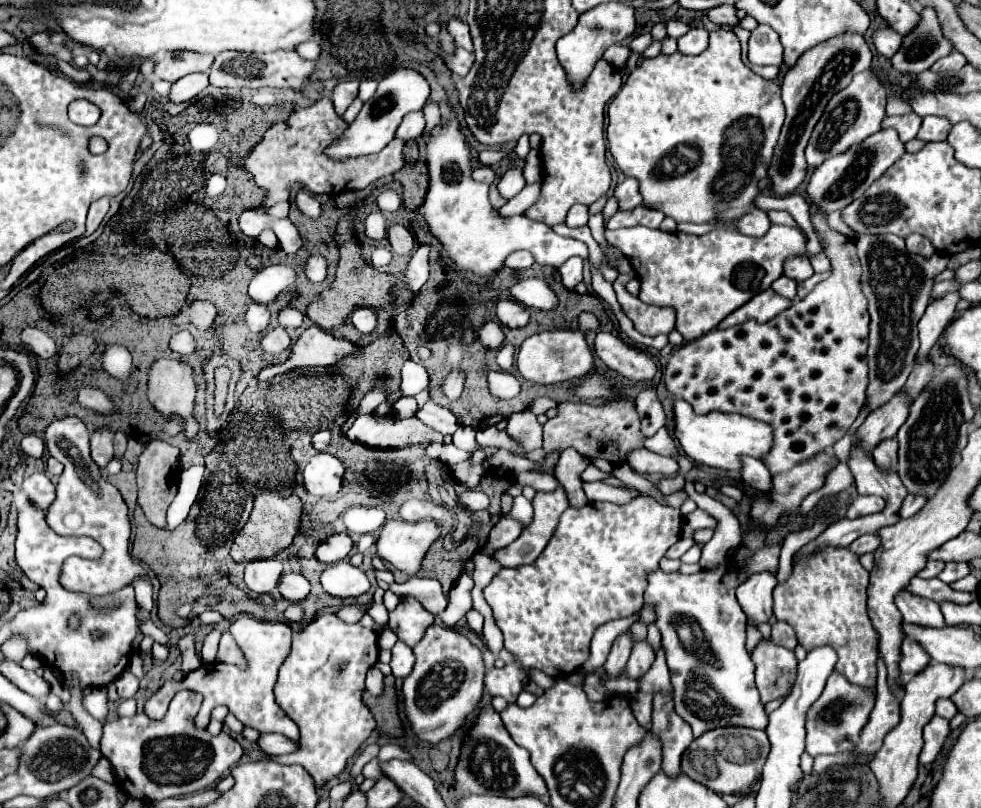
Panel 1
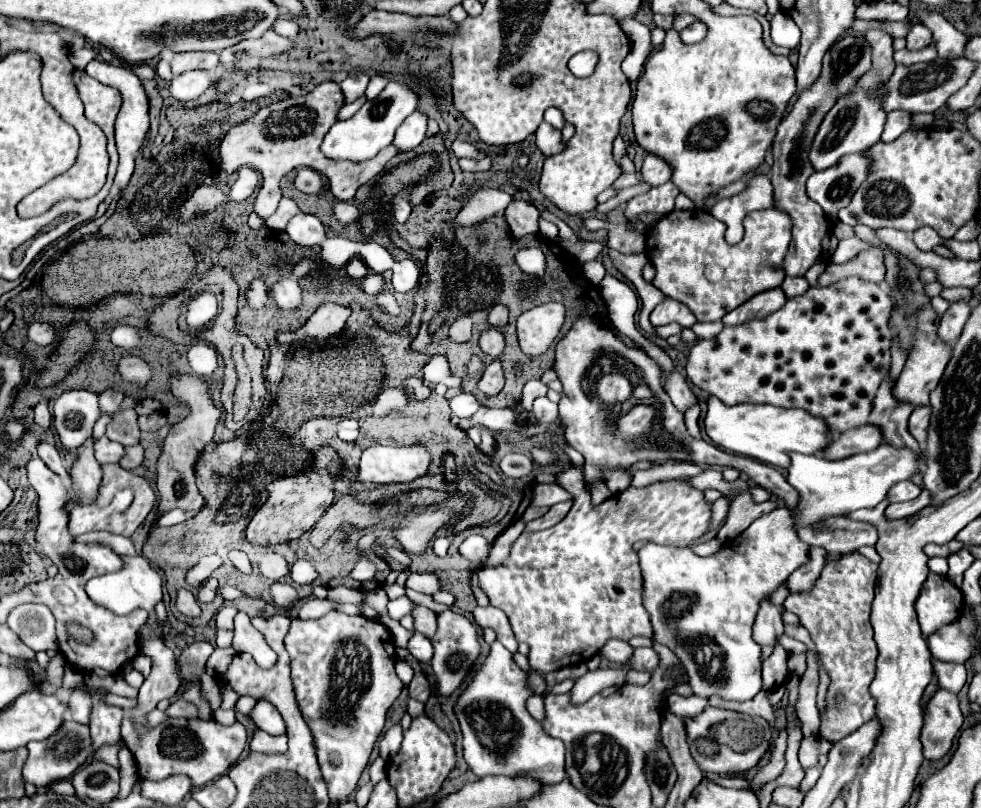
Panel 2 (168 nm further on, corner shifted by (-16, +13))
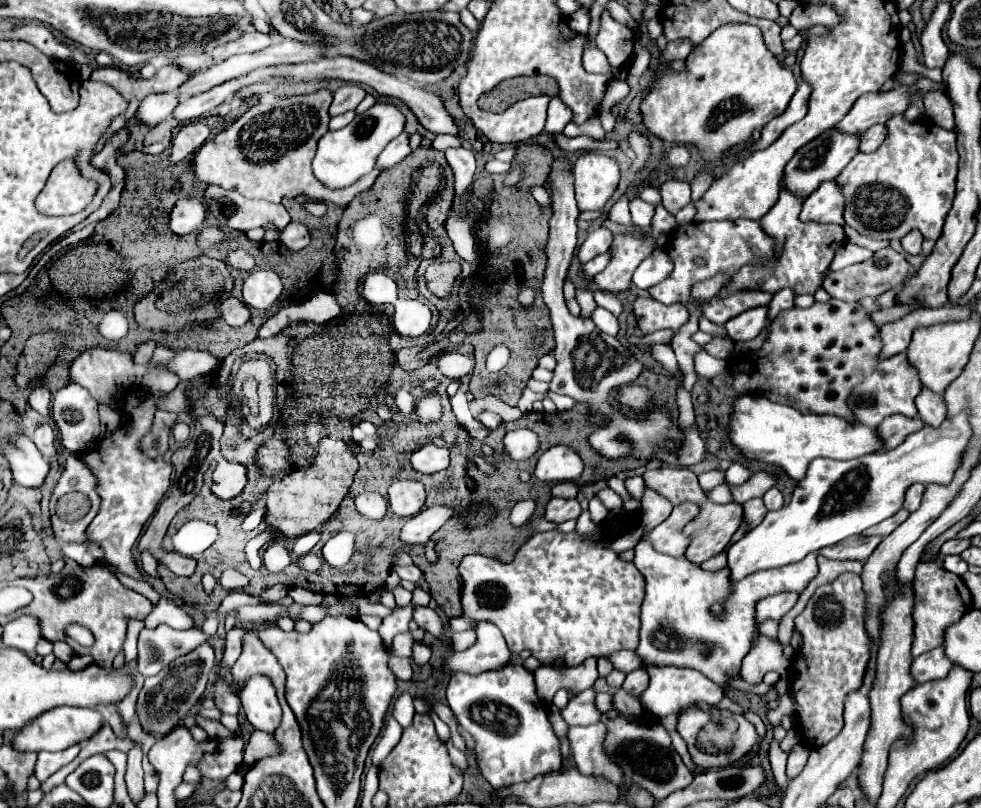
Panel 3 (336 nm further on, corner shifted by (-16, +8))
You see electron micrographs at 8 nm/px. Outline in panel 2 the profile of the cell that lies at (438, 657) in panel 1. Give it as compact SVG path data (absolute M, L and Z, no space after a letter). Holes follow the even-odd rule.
M446 610L446 612L438 614L438 630L432 636L432 644L434 644L432 670L436 676L436 684L438 684L438 696L442 700L446 700L462 686L464 678L468 676L468 670L472 670L472 666L480 658L478 628L474 622L470 622L462 614L456 614L454 610Z

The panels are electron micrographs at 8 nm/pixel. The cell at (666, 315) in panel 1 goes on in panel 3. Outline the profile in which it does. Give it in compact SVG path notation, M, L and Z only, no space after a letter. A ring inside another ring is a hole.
M638 297L634 301L634 315L644 335L650 335L658 329L678 331L688 321L688 311L682 303L662 305L656 303L652 297Z

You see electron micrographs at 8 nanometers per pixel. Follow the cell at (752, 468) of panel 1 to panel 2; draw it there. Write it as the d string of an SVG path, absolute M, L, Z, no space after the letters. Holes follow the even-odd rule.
M878 446L872 452L856 454L844 460L822 460L818 456L804 456L790 452L790 466L788 470L788 482L800 492L800 522L802 524L814 524L828 516L842 516L846 512L858 510L858 508L874 508L878 502L882 502L888 494L888 490L900 482L908 480L912 474L920 470L920 462L916 460L916 454L912 450L896 450L892 446Z

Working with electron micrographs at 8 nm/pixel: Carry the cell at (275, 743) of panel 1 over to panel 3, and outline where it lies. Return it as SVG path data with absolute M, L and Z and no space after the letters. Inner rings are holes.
M252 675L240 691L240 701L254 729L274 733L282 719L276 689L266 675Z

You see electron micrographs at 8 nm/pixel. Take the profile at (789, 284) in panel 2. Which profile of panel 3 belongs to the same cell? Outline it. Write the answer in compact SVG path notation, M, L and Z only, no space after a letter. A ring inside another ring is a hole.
M782 289L780 293L776 293L768 305L768 321L776 319L776 315L780 311L786 311L786 309L792 309L794 307L794 293L790 289Z

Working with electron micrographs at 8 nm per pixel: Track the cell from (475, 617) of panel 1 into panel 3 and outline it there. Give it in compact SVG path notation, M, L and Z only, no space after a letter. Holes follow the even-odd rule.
M470 629L470 631L464 631L464 633L454 633L448 641L448 645L454 649L454 651L464 651L468 649L470 645L474 645L476 641L476 633Z

